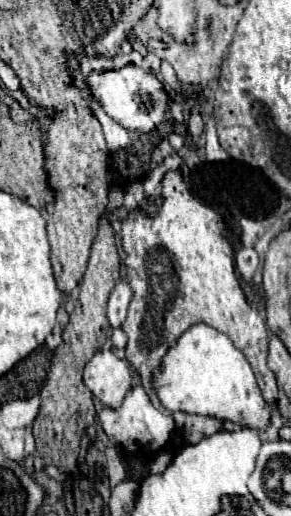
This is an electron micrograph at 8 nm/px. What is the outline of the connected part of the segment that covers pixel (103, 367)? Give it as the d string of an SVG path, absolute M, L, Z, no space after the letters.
M101 349L85 365L83 381L89 391L109 407L121 407L125 393L131 389L131 369L125 359L119 359L113 351Z

